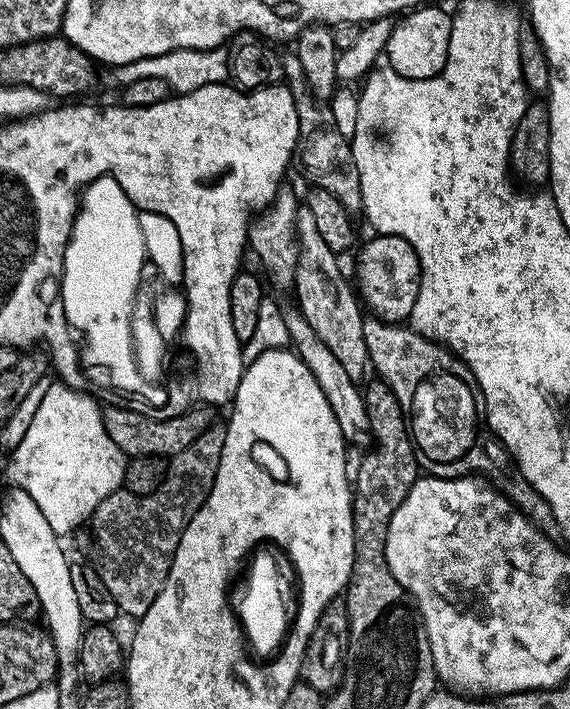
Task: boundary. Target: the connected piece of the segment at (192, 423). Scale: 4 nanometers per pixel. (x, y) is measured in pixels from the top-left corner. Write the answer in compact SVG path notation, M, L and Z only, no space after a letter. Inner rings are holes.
M105 404L102 411L108 433L114 438L116 445L124 451L125 457L162 456L171 458L182 450L186 450L186 446L190 446L194 442L194 438L198 438L198 434L202 434L202 430L206 430L214 423L211 407L195 407L189 412L177 411L174 416L149 414L147 411L137 410L132 406L117 406L116 404Z

